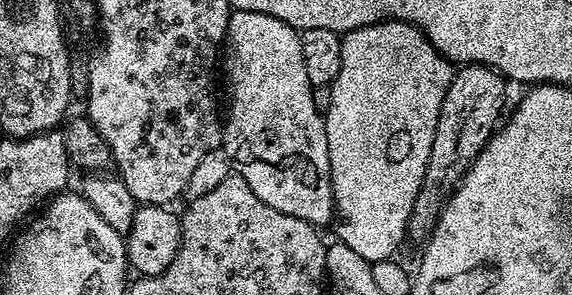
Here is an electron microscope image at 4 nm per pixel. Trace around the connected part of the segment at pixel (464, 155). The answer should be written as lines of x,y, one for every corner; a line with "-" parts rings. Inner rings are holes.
472,62
456,69
449,84
449,92
445,92
445,100
441,100
441,116
437,116
437,132
433,134
429,164
417,192
417,200
413,200
413,212
407,221
407,238
410,241
422,243
431,237
443,205
455,193
455,187
467,175
473,160
487,147
487,142
500,121
499,109
502,108
503,97
507,94
506,85
508,83
503,75
492,66

